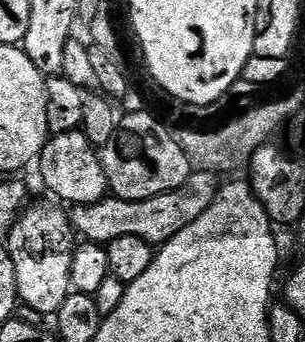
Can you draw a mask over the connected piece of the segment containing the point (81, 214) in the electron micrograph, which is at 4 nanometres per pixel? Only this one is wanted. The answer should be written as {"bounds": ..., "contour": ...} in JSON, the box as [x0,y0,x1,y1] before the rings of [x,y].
{"bounds":[70,171,217,247],"contour":[[[196,171],[186,179],[186,183],[182,183],[182,187],[154,195],[154,199],[123,201],[107,197],[93,205],[77,205],[70,213],[72,227],[88,243],[107,243],[122,235],[138,235],[138,239],[146,239],[153,247],[159,247],[190,227],[190,223],[194,223],[194,219],[198,219],[198,215],[216,201],[216,181],[217,174]]]}

